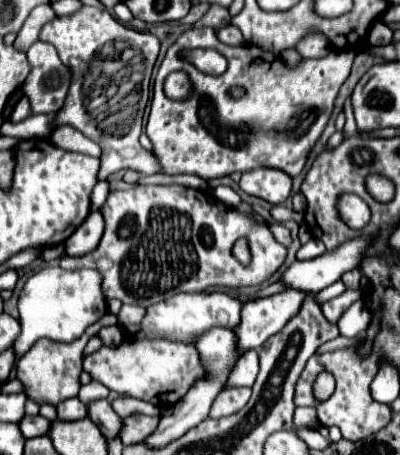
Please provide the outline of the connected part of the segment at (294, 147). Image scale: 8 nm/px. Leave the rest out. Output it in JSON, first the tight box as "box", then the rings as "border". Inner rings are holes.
{"box":[146,27,356,179],"border":[[[192,27],[192,29],[184,31],[176,39],[176,43],[170,45],[170,49],[160,65],[160,71],[158,71],[156,83],[154,83],[152,109],[150,109],[150,117],[148,117],[148,125],[146,125],[146,135],[150,137],[150,141],[154,145],[152,153],[160,163],[160,173],[164,173],[164,175],[192,173],[202,179],[216,179],[216,177],[226,177],[234,171],[244,173],[244,171],[252,171],[256,167],[274,167],[274,169],[288,173],[290,177],[296,177],[302,171],[310,149],[314,147],[314,143],[318,141],[318,137],[322,135],[322,131],[328,123],[338,89],[350,75],[354,55],[356,55],[354,51],[330,51],[322,59],[302,59],[296,67],[288,67],[288,65],[284,65],[280,55],[268,53],[256,45],[232,47],[232,45],[224,45],[224,43],[216,41],[216,33],[210,27],[200,27],[200,29]],[[206,45],[214,45],[216,51],[220,51],[228,61],[228,69],[218,77],[204,75],[190,63],[178,59],[178,53],[182,49],[206,47]],[[174,71],[184,71],[192,83],[192,93],[184,101],[172,101],[164,95],[164,81]],[[232,87],[244,89],[244,95],[232,97],[230,95]]]}

